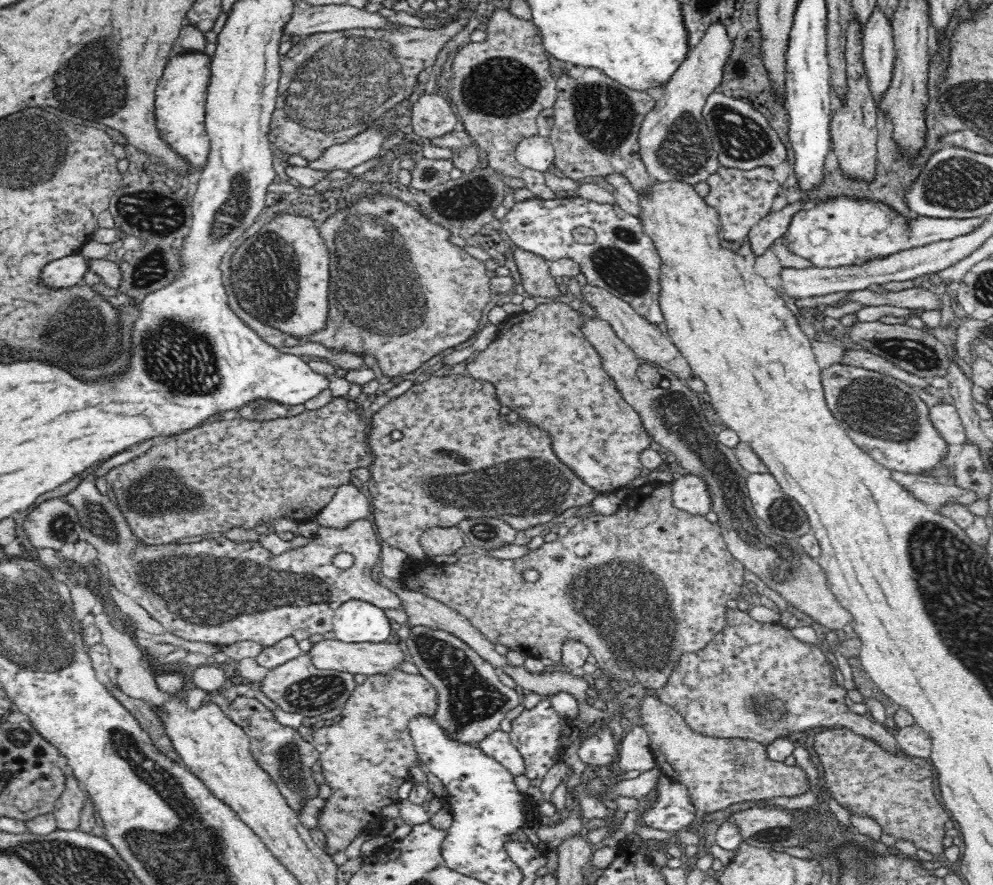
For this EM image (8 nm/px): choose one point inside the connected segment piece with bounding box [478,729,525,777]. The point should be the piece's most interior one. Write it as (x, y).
(498, 746)

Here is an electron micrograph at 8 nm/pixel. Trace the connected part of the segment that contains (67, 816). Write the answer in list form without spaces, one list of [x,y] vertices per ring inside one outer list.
[[[70,772],[66,774],[66,788],[59,794],[53,815],[57,826],[62,830],[78,830],[80,812],[86,802],[87,794]]]

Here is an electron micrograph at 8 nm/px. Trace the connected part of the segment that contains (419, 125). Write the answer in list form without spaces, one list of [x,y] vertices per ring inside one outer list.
[[[436,93],[423,94],[412,105],[412,130],[420,140],[430,140],[458,129],[459,117],[450,104]]]

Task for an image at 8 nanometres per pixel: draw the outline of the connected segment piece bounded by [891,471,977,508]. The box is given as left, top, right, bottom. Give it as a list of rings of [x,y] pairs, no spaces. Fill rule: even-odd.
[[[891,471],[891,478],[917,500],[934,508],[950,502],[968,505],[977,500],[977,494],[974,490],[966,490],[955,484],[942,485],[918,482],[916,475],[898,471]]]

